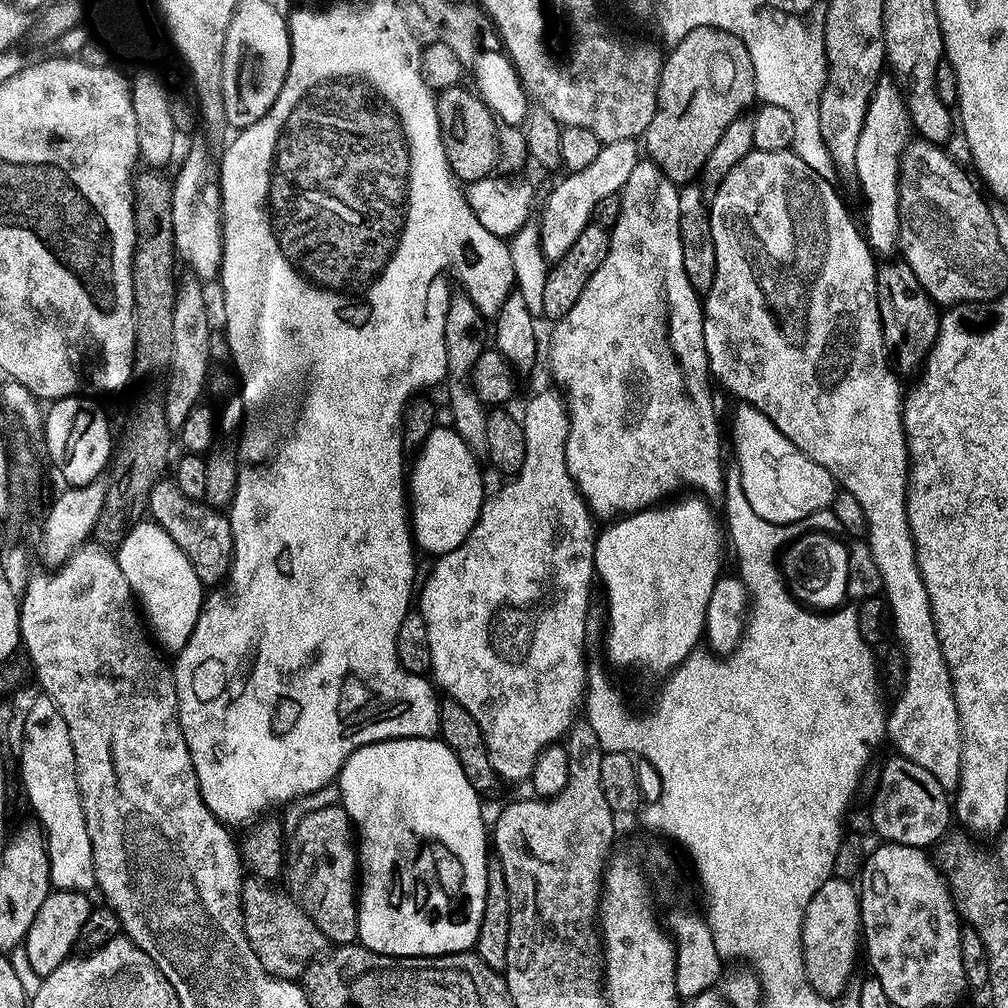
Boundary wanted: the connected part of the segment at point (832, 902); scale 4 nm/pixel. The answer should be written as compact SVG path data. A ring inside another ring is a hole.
M829 878L823 880L818 886L818 890L814 890L814 898L810 898L810 906L806 906L806 914L804 915L804 925L802 926L802 954L806 962L806 974L810 978L810 986L814 986L814 990L818 990L818 994L822 994L830 1001L835 1001L844 992L844 987L848 981L853 979L854 972L852 966L856 962L856 948L858 952L858 945L861 943L862 933L860 930L860 897L858 895L858 888L851 880L838 880Z

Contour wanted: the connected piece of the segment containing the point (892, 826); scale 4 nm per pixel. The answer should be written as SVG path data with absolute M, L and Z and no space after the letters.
M899 754L893 755L893 757L893 760L885 762L884 769L880 772L880 781L876 784L876 793L872 796L872 824L876 827L881 841L889 844L905 844L925 850L931 849L932 843L935 845L945 839L946 833L949 831L949 829L947 830L948 819L951 821L954 816L949 793L938 782L938 778L934 778L934 774L930 774L930 770L918 766L918 762L910 762L910 758Z

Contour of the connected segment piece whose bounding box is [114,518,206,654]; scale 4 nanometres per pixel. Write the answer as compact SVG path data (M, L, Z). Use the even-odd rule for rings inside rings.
M148 518L131 525L114 555L132 588L133 597L142 609L151 639L171 654L180 653L186 642L190 642L194 626L200 622L200 611L204 609L206 599L206 586L198 578L198 574L194 574L190 558L186 558L186 554L178 550L174 538L170 538L170 534L162 530L162 526L153 524Z

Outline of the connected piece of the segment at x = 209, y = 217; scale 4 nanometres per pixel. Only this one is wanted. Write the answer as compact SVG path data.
M200 144L188 152L178 176L173 179L172 217L174 218L177 257L186 262L197 277L208 282L219 275L223 256L223 223L220 211L220 189L214 162Z

